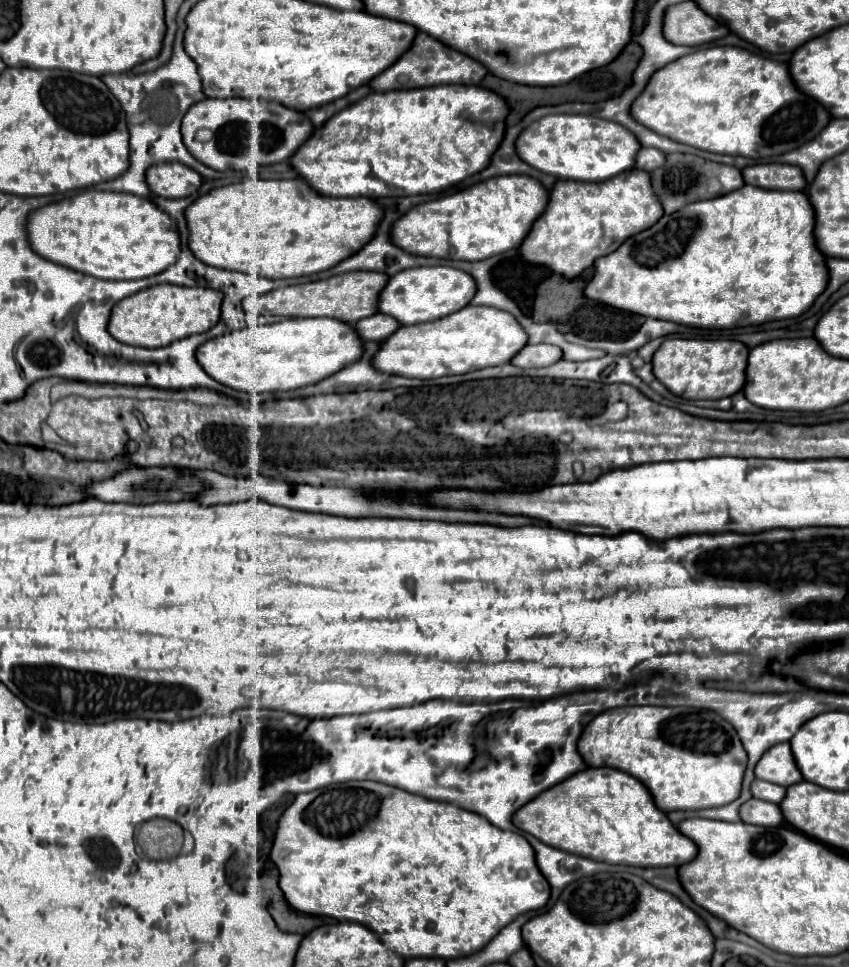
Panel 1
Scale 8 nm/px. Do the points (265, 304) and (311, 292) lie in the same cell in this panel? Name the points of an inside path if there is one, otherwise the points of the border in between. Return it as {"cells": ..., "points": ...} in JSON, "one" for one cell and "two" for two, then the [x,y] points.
{"cells":"one","points":[[277,306],[305,300]]}

